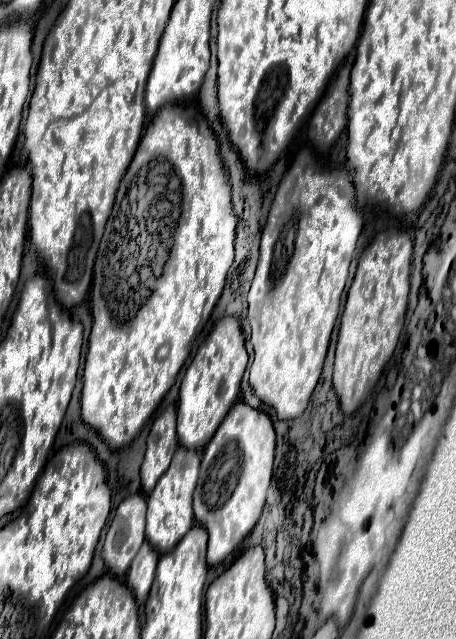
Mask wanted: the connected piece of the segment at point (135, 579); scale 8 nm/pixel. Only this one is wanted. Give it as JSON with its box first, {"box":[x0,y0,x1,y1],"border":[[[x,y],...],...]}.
{"box":[126,542,158,602],"border":[[[144,542],[142,548],[138,550],[138,556],[132,560],[132,566],[126,578],[126,584],[134,592],[138,602],[144,602],[148,598],[148,592],[154,580],[156,562],[158,562],[158,552],[148,542]]]}

